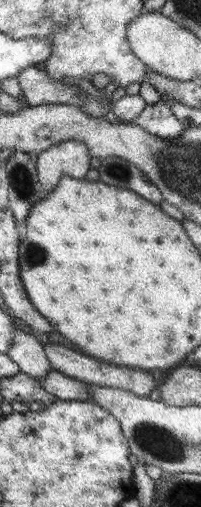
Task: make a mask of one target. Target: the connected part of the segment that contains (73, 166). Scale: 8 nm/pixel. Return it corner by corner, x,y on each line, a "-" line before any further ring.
70,139
54,143
36,158
40,184
49,194
62,177
85,178
90,169
90,160
90,152
84,142

